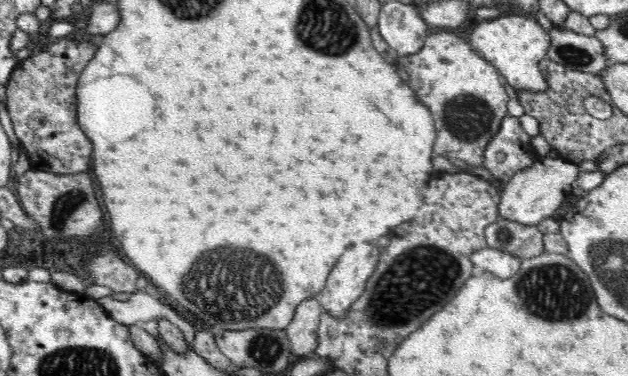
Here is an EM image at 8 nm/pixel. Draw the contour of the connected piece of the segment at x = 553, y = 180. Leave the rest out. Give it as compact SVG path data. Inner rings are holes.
M561 157L536 159L530 167L518 171L510 181L506 181L500 195L499 217L516 224L537 227L545 219L553 218L563 202L569 199L572 185L580 172L576 164Z

